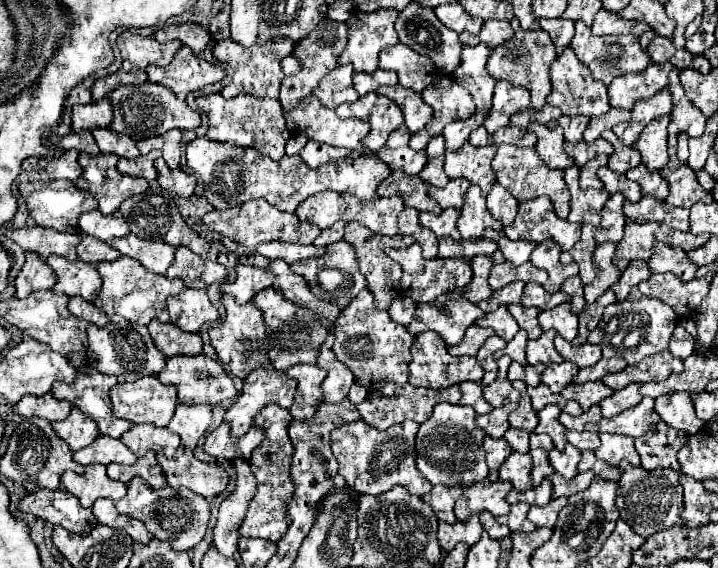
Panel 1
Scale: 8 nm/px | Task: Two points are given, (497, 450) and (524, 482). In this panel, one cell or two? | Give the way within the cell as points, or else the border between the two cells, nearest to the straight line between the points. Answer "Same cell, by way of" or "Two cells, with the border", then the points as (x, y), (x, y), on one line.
Two cells, with the border (498, 480), (499, 469), (501, 468), (501, 465), (504, 465), (504, 462), (511, 456), (511, 453), (513, 452)

